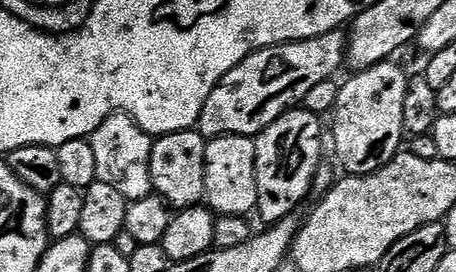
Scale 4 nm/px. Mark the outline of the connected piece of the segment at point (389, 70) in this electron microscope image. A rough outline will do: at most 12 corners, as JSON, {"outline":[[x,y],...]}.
{"outline":[[393,60],[338,86],[334,153],[363,177],[404,145],[408,74]]}

